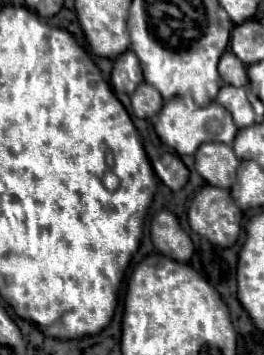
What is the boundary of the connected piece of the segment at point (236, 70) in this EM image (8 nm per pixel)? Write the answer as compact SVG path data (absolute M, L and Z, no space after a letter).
M228 50L218 64L218 72L222 76L222 80L230 86L246 86L248 84L248 76L246 76L246 66Z

